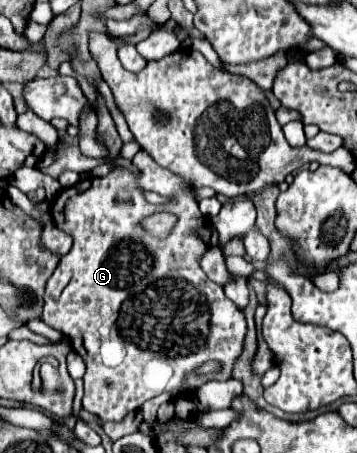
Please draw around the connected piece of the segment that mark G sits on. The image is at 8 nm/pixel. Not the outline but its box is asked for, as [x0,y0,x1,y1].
[42,149,248,421]

